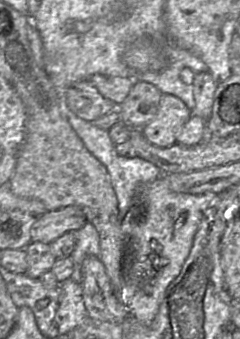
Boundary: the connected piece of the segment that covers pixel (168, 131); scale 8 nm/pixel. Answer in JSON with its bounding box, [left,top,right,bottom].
[141,94,191,148]

